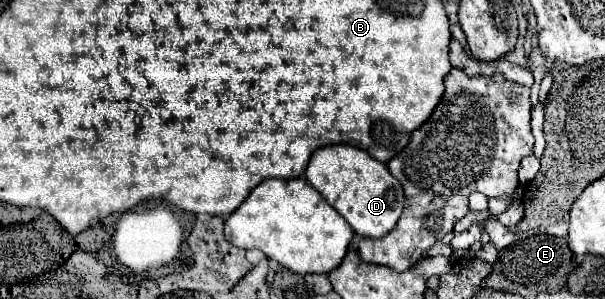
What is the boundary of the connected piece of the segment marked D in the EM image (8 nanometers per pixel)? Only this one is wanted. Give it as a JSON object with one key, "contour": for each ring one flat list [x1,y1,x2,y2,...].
{"contour":[[352,145,322,147,312,153,306,167,308,183,352,225,358,237,384,237,390,233,404,209,404,193,400,181,388,167,368,155,368,151]]}

